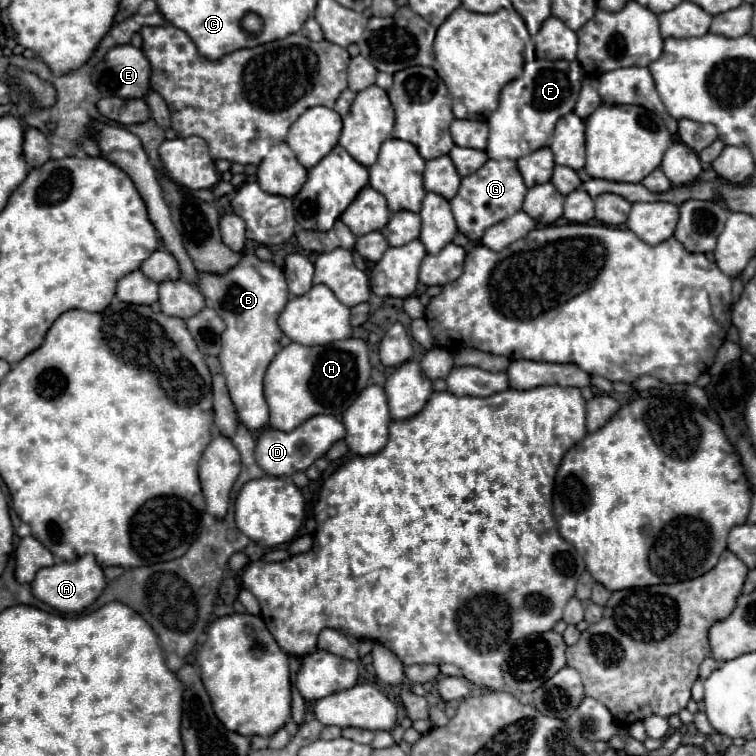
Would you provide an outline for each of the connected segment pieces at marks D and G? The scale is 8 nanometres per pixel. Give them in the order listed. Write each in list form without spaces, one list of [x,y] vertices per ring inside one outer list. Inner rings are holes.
[[[317,414],[291,432],[279,432],[273,428],[265,428],[257,440],[255,458],[257,458],[257,464],[269,476],[293,476],[299,470],[307,470],[317,458],[325,456],[327,450],[333,446],[333,442],[341,440],[343,436],[345,436],[345,428],[335,416]]]
[[[487,160],[475,174],[461,178],[459,192],[451,200],[451,210],[459,232],[465,234],[469,240],[479,240],[489,226],[519,212],[525,194],[527,186],[523,184],[515,160]]]

